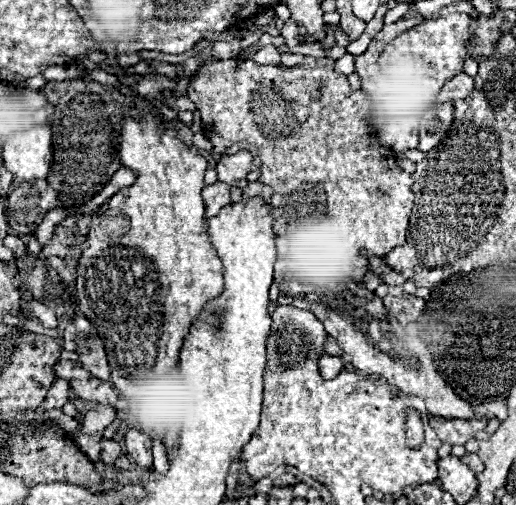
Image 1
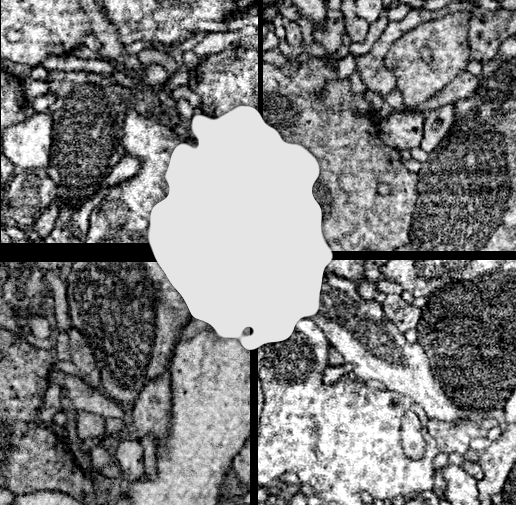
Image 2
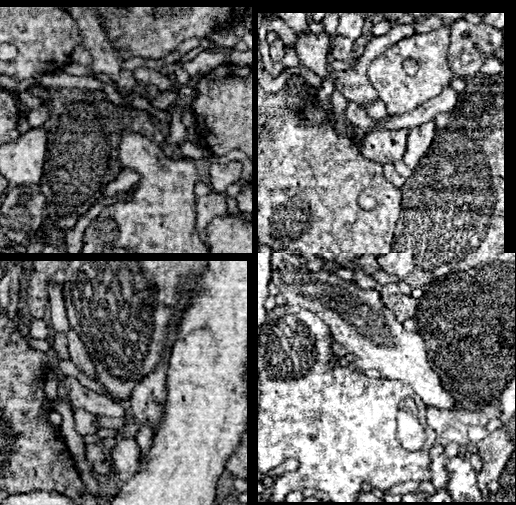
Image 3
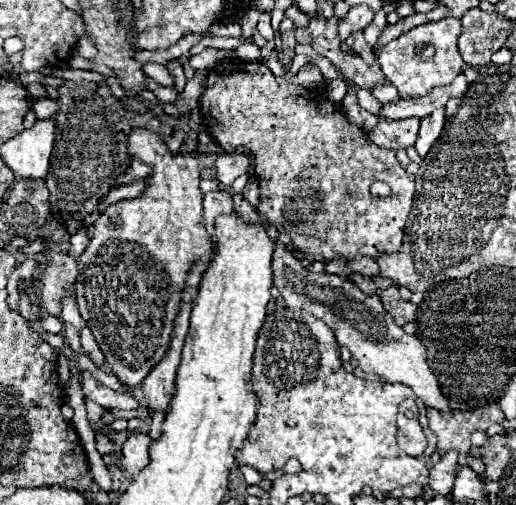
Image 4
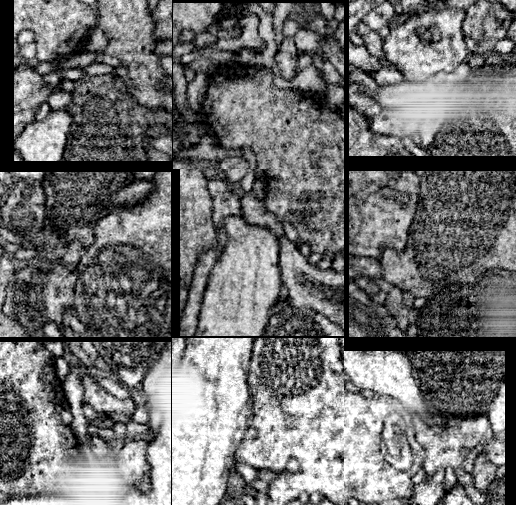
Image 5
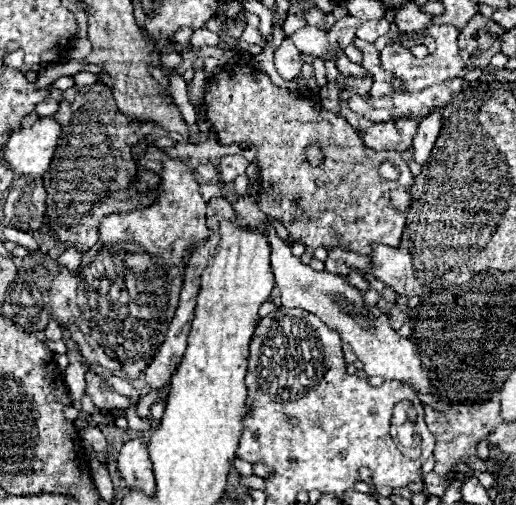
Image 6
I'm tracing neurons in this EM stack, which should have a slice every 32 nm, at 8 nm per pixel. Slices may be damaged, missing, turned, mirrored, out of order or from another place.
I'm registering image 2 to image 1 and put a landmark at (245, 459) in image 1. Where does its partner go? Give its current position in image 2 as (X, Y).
(237, 468)

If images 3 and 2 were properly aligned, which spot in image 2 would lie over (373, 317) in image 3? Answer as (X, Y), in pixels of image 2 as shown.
(374, 327)

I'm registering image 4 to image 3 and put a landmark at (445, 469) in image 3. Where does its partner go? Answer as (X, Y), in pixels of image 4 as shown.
(447, 472)

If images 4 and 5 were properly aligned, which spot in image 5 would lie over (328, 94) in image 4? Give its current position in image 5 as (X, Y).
(329, 97)

